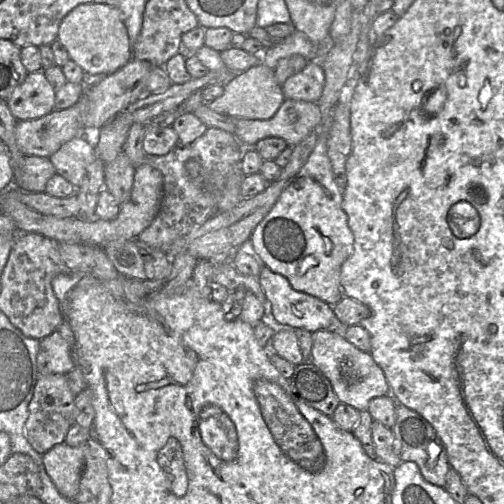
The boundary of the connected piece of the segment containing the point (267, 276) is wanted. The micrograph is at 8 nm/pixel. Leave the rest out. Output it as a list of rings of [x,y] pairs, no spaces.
[[[262,265],[258,281],[266,298],[268,314],[277,324],[290,326],[292,329],[305,329],[311,333],[335,325],[333,306],[308,293],[295,290],[281,274],[274,273]]]

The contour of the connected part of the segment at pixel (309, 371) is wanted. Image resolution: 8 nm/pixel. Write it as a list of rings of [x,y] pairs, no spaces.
[[[304,359],[297,364],[287,380],[292,392],[301,401],[328,416],[340,403],[330,380],[311,359]]]

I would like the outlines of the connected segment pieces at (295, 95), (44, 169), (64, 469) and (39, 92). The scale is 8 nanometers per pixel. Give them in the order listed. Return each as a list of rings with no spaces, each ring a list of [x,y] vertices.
[[[308,60],[300,72],[290,76],[281,85],[281,89],[287,99],[318,102],[324,81],[324,71],[320,61]]]
[[[24,155],[23,166],[17,168],[13,186],[26,192],[43,192],[54,174],[56,170],[49,157]]]
[[[65,442],[55,445],[42,455],[42,465],[58,491],[73,500],[85,466],[82,446],[71,447]]]
[[[39,70],[27,73],[25,80],[12,91],[6,103],[18,121],[37,119],[55,109],[55,91],[43,70]]]

